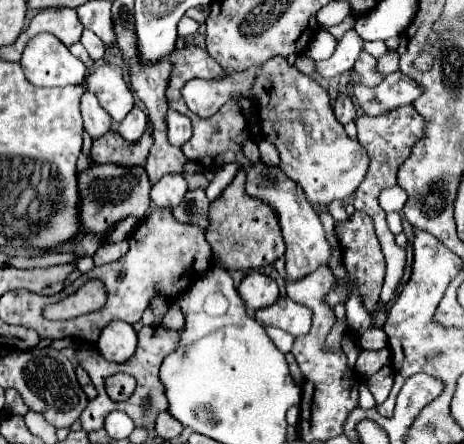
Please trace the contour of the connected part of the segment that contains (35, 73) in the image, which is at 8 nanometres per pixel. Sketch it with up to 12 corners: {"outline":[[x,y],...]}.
{"outline":[[53,34],[31,38],[21,56],[35,86],[85,82],[85,66]]}

